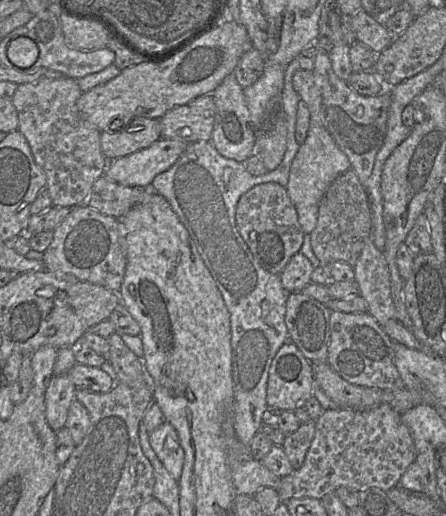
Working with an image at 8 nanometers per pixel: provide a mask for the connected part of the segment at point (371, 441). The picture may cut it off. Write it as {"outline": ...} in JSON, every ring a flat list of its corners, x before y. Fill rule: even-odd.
{"outline":[[380,404,366,411,338,408,324,410,316,420,315,436,307,451,300,469,281,477,280,485,275,489,282,500,310,497,321,500,325,495,335,493,341,487,353,488,357,491,369,487,377,487,387,492,399,485,399,480,407,468,416,461,417,451,407,426,401,421,401,414,388,404]]}

